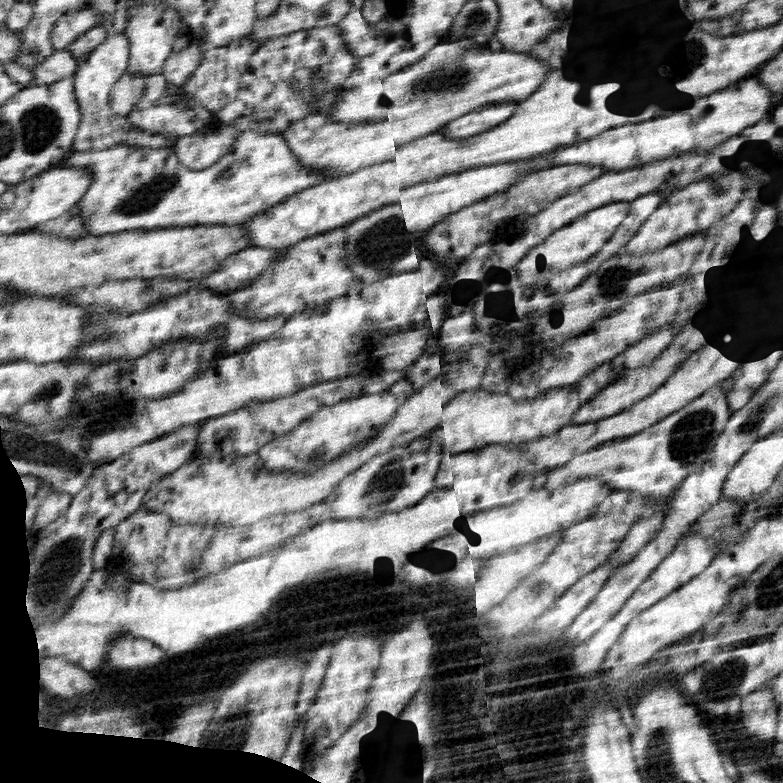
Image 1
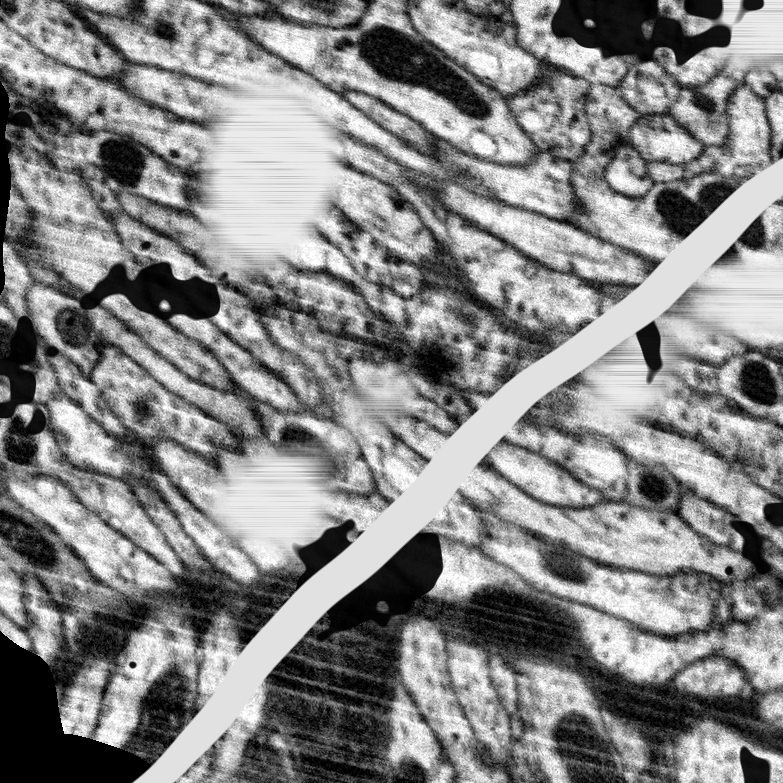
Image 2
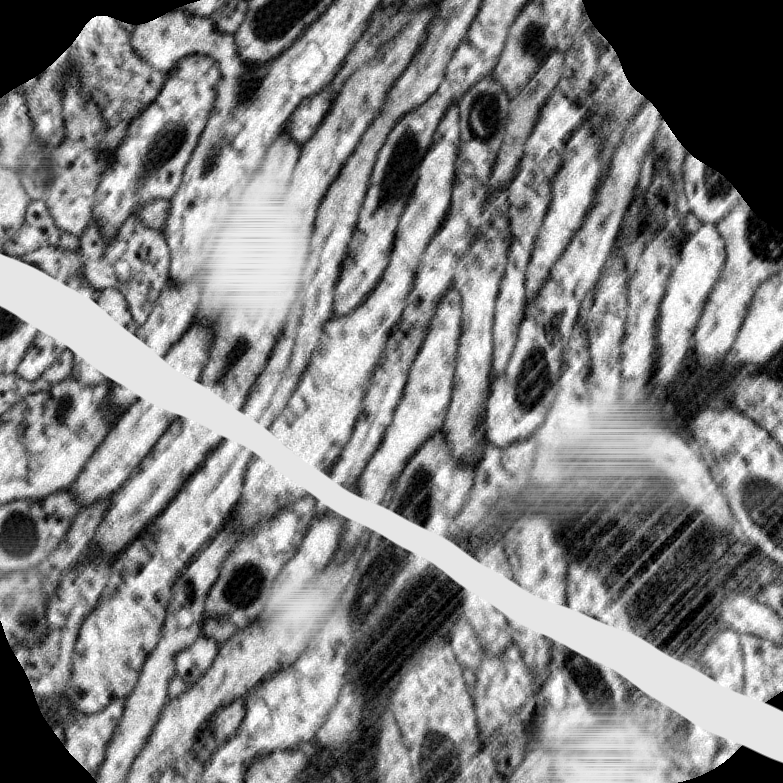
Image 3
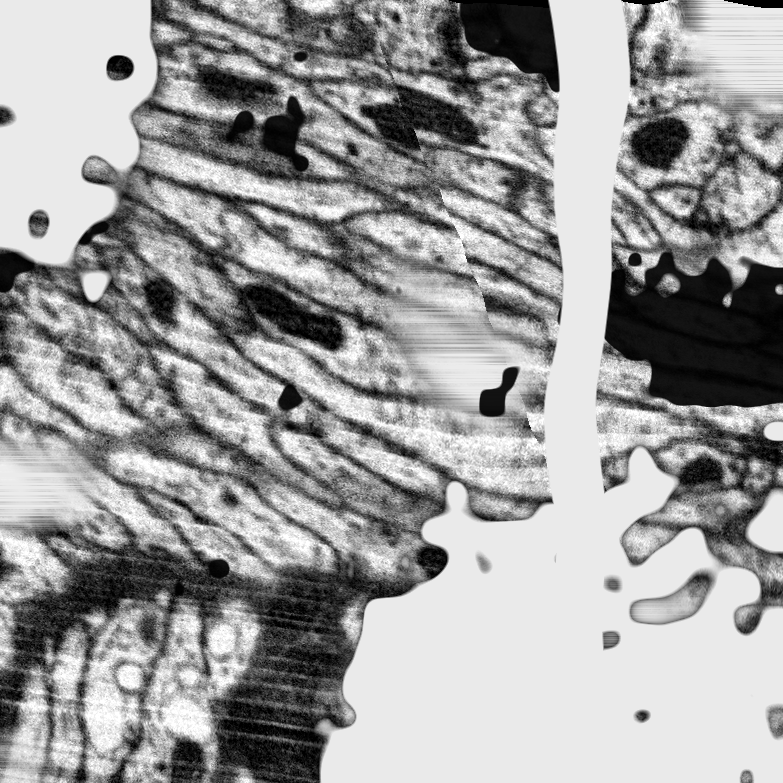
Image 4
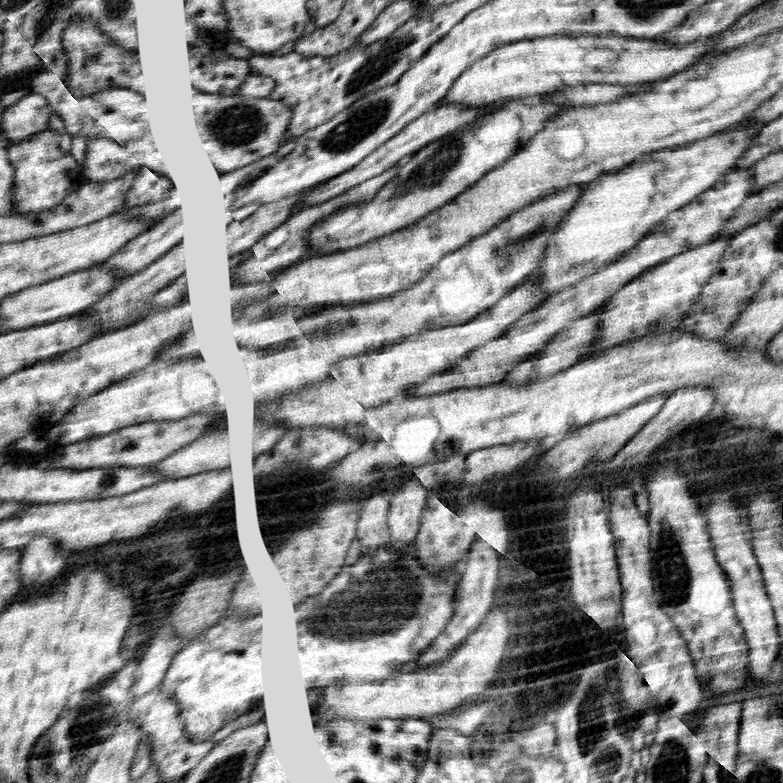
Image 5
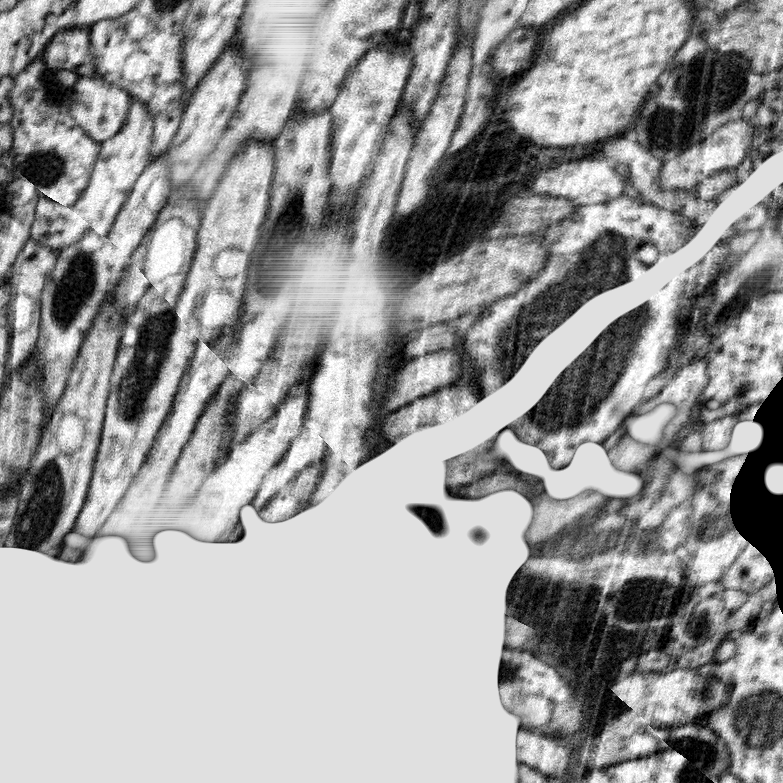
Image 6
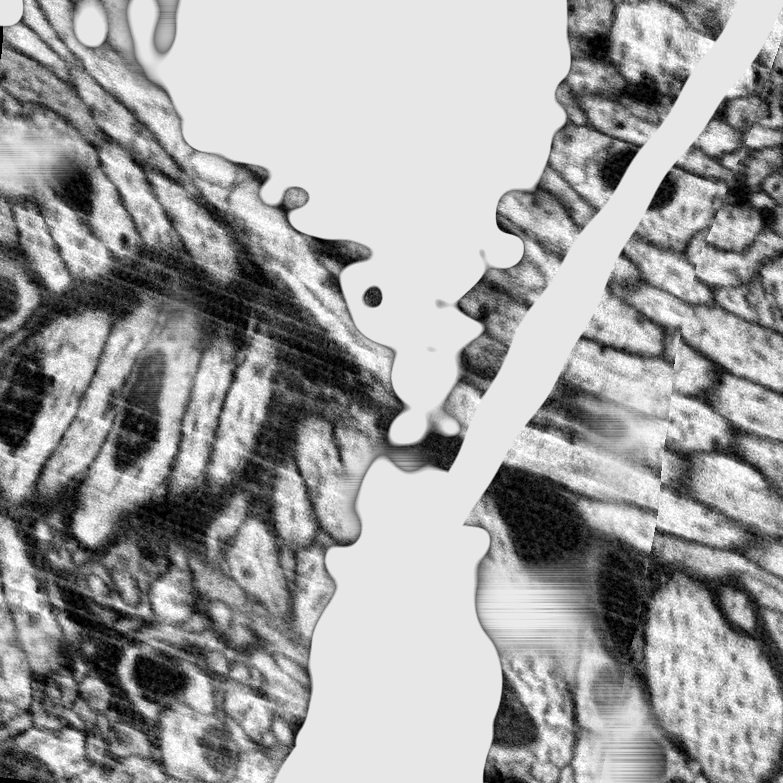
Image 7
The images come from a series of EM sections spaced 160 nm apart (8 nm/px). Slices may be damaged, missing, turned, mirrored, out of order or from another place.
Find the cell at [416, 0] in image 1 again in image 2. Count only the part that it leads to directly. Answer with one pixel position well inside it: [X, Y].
[486, 46]

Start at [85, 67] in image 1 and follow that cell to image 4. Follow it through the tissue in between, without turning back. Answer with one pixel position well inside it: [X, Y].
[740, 194]

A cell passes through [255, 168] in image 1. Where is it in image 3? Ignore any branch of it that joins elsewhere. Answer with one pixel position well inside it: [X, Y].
[34, 450]

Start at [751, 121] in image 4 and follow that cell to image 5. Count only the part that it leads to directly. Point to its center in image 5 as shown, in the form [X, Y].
[29, 116]

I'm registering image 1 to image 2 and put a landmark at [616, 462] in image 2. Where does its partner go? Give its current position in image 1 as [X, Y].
[227, 416]

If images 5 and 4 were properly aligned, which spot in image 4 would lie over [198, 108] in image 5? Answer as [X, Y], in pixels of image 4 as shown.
[675, 129]

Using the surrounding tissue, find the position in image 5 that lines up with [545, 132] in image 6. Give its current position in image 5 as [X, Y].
[117, 578]

